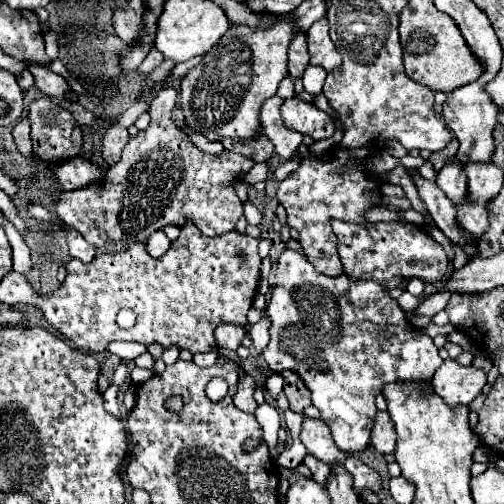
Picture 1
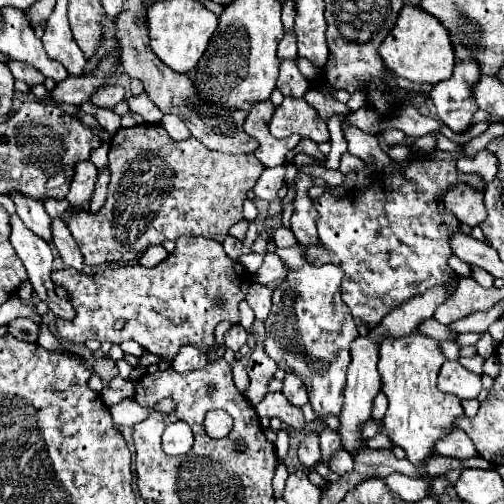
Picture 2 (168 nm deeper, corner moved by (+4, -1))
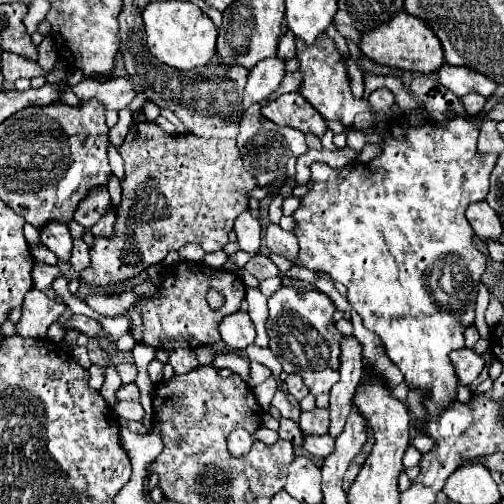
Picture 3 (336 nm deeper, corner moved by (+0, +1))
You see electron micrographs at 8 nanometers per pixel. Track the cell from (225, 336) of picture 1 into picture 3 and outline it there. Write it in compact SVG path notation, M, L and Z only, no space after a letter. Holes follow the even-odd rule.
M243 311L227 315L223 319L223 323L219 325L219 333L221 333L221 339L225 341L225 345L233 351L243 351L255 339L253 321Z

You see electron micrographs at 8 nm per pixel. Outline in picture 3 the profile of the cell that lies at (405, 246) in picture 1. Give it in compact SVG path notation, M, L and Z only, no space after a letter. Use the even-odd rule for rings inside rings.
M463 117L449 121L449 125L445 129L431 123L431 121L425 121L423 125L409 125L405 119L395 119L389 123L389 131L383 133L385 145L383 145L381 157L377 157L369 163L357 163L353 171L347 167L341 171L335 171L335 169L329 169L325 163L313 163L311 165L311 181L307 185L309 193L303 197L301 207L293 213L293 217L295 217L295 231L293 233L299 239L299 249L301 249L299 257L297 257L297 265L303 265L311 271L327 271L335 281L339 281L347 287L347 299L349 299L351 307L361 315L363 325L369 331L373 331L375 335L379 335L379 339L383 341L383 345L387 349L389 359L401 369L409 389L419 389L423 393L423 407L427 411L427 417L413 423L413 431L421 431L433 415L439 415L445 407L449 407L451 403L457 401L457 377L455 377L455 371L449 363L449 353L453 349L463 347L463 331L475 319L477 283L483 275L487 257L481 251L477 251L471 243L473 231L465 219L465 209L469 207L469 203L475 203L475 201L481 201L487 197L489 175L491 175L495 161L497 161L497 155L479 155L477 153L477 135L479 135L479 129Z

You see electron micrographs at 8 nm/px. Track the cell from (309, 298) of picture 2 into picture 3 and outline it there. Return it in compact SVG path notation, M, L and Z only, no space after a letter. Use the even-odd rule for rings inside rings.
M283 285L269 297L269 349L279 357L285 373L297 371L303 377L315 397L329 393L339 381L339 339L343 339L343 333L335 327L335 311L337 307L333 299L317 289L301 291L297 287Z

